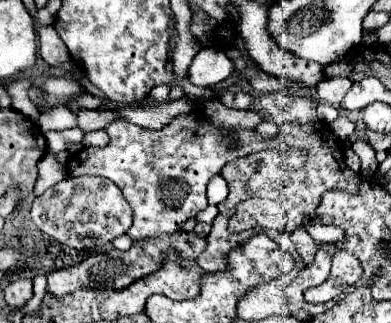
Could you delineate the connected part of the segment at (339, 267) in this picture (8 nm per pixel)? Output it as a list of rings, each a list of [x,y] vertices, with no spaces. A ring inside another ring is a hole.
[[[335,252],[331,262],[333,262],[333,266],[331,266],[329,280],[323,282],[317,288],[309,288],[305,292],[307,302],[313,302],[313,304],[329,302],[329,300],[337,298],[345,288],[359,282],[359,278],[363,274],[363,268],[351,252]]]

